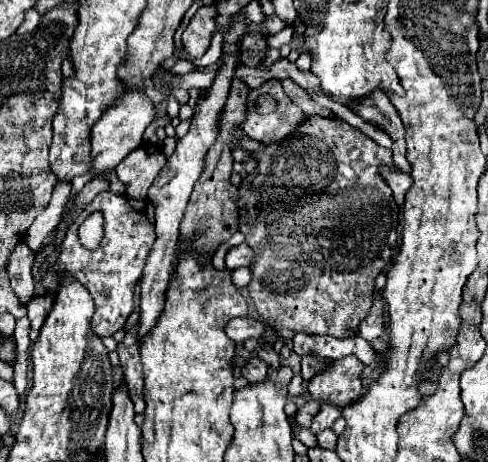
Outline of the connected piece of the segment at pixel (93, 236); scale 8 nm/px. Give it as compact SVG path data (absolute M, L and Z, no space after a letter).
M92 213L82 225L80 225L80 243L86 249L94 249L102 239L102 217L98 213Z

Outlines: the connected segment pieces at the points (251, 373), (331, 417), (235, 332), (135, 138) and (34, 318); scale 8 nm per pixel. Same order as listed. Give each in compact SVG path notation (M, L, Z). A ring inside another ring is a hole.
M252 357L244 367L242 367L242 377L248 379L250 383L256 383L256 381L262 381L262 377L266 377L268 373L268 365L258 359L258 357Z
M320 403L320 411L312 419L312 433L320 433L328 427L334 425L334 421L342 415L342 409L336 407L334 403Z
M236 317L232 319L226 327L224 327L226 335L234 341L234 343L242 343L250 337L260 337L264 331L264 325L252 317Z
M132 91L124 95L124 99L116 101L110 109L104 111L104 115L98 119L98 123L92 127L90 143L92 143L92 171L90 173L108 173L116 169L116 165L132 153L136 147L142 145L142 133L156 117L156 107L146 99L142 91Z
M46 293L42 297L34 297L28 303L28 319L32 323L32 329L40 329L44 325L44 319L48 317L48 311L52 309L52 301L54 301L54 295Z

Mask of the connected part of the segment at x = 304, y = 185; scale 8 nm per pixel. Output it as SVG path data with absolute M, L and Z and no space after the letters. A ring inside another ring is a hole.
M306 115L280 143L256 143L246 135L238 135L234 143L244 151L254 151L254 161L258 163L258 167L242 179L238 187L240 197L236 201L238 231L242 231L246 243L256 253L250 265L252 281L248 285L248 295L252 297L258 315L287 340L300 331L340 339L356 335L358 325L372 307L374 279L392 263L398 249L398 205L394 199L386 199L392 193L378 173L382 163L392 163L392 153L378 147L370 137L360 137L366 141L354 143L354 131L352 125L336 115ZM352 145L366 145L364 151L360 151L360 169L356 167L356 171L352 171ZM364 161L372 163L368 179L364 179Z

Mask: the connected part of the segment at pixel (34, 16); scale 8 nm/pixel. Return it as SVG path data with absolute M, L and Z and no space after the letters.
M28 9L26 11L26 17L24 17L24 23L18 27L18 33L32 33L40 23L40 13L36 9Z

